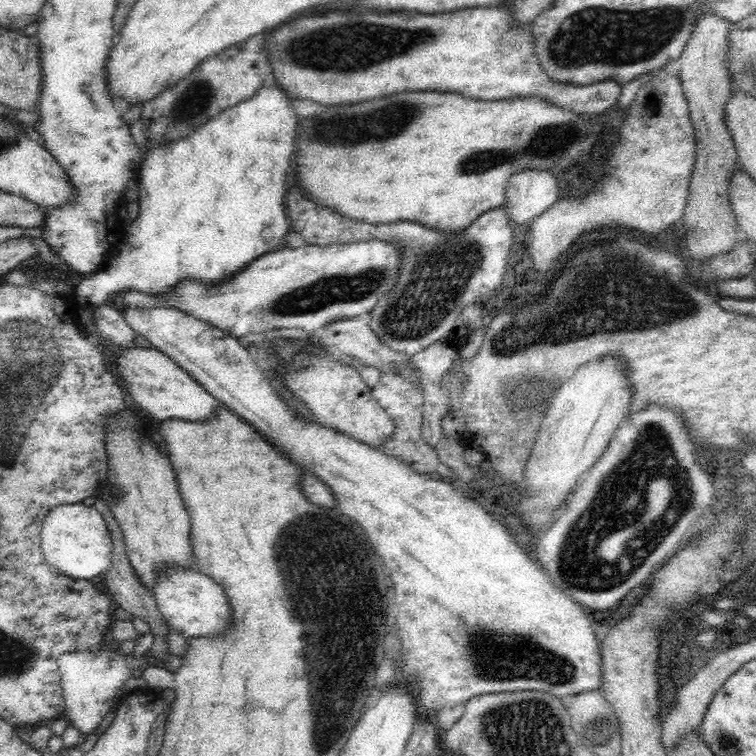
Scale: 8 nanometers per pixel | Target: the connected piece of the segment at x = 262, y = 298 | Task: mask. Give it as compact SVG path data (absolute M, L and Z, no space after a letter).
M363 241L349 244L336 244L328 247L306 245L282 248L259 256L246 265L236 276L226 282L206 285L194 280L180 281L167 295L150 295L136 290L129 290L116 296L123 306L130 308L174 307L192 315L204 322L213 324L216 328L228 331L240 339L241 336L252 334L252 340L284 336L288 328L303 328L306 334L312 335L320 327L326 327L341 318L354 318L364 312L370 312L372 307L384 296L400 272L400 254L394 246L384 241Z

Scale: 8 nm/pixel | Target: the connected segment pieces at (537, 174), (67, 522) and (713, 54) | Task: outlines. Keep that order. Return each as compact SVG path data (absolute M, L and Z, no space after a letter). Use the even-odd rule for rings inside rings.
M526 168L508 176L506 200L502 207L509 219L519 226L530 224L546 213L558 200L556 173Z
M83 502L60 504L52 508L41 528L41 547L45 561L58 571L80 580L91 580L112 564L112 539L103 516Z
M706 12L699 16L692 29L692 34L679 56L680 74L679 79L688 103L689 118L695 130L695 162L689 193L684 208L684 214L680 224L686 227L685 246L691 258L695 260L710 260L712 256L730 253L739 242L737 238L737 226L728 194L729 180L732 173L740 168L737 162L737 152L734 141L725 125L724 107L732 93L732 81L726 67L726 54L728 54L728 34L730 23L714 12Z

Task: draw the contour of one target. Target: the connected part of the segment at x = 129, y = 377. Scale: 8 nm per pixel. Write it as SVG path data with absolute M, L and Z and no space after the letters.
M134 346L114 354L112 367L121 376L133 405L144 410L151 419L164 421L168 418L204 422L214 416L218 400L202 388L185 370L182 370L170 357L158 349Z

